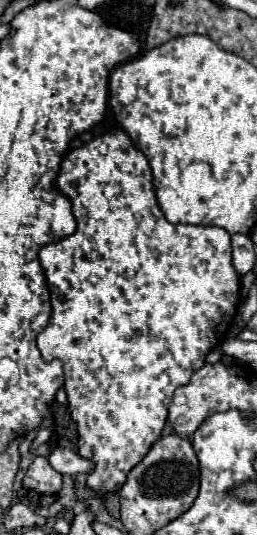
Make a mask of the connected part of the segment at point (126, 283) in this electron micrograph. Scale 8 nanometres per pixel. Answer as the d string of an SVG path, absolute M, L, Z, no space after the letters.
M108 131L106 135L98 135L82 147L66 153L60 163L58 177L54 181L54 189L60 191L72 203L72 215L76 217L76 231L68 237L62 237L54 243L48 243L40 249L40 265L46 275L50 299L52 299L52 319L48 327L38 335L38 349L44 361L60 359L64 365L64 389L68 395L68 411L78 427L76 451L80 457L92 461L92 471L86 475L86 487L94 489L100 495L118 493L118 489L126 483L128 473L144 459L150 451L152 443L160 439L160 433L168 419L168 407L172 395L178 387L186 385L194 371L204 365L204 357L210 349L218 347L234 323L238 315L240 303L240 281L232 267L232 247L230 235L220 227L200 227L200 225L172 225L164 219L160 207L156 205L156 195L152 191L152 173L148 161L140 151L132 147L132 141L124 131Z

